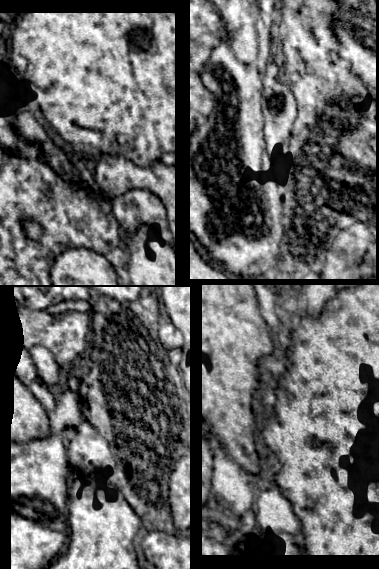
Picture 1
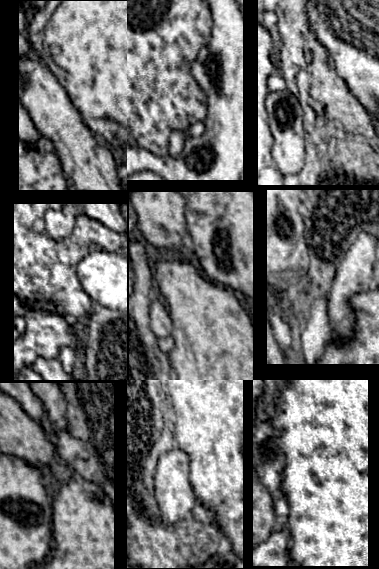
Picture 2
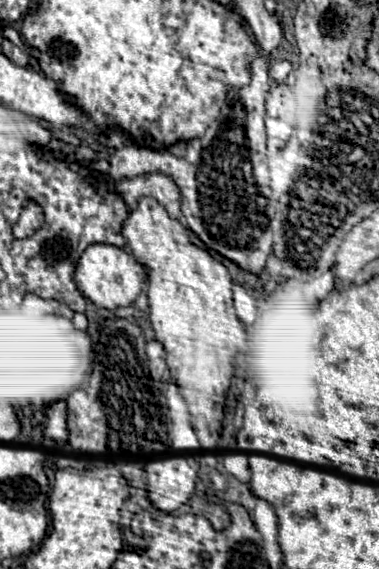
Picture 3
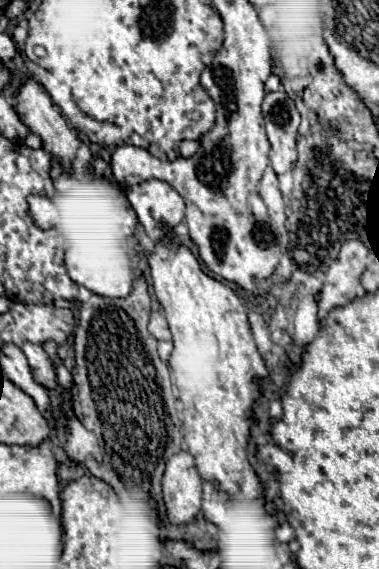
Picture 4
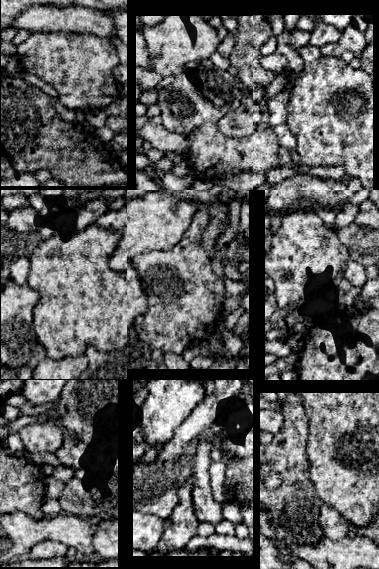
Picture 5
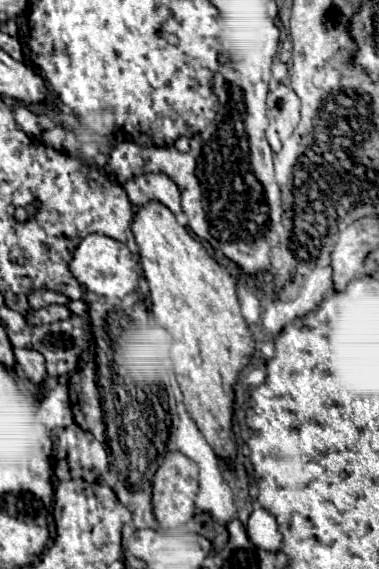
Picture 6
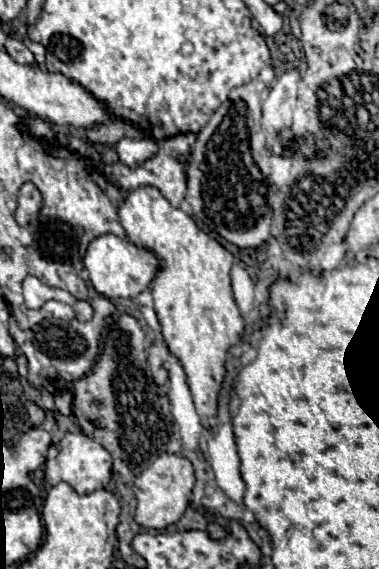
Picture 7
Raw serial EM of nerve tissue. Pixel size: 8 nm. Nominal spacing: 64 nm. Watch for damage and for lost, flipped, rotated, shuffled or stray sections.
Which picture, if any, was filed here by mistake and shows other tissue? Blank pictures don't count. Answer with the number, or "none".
5

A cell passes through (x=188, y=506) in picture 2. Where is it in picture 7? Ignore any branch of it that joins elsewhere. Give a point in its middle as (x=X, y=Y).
(x=164, y=490)

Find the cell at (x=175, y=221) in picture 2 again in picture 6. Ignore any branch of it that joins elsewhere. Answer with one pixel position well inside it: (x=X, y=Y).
(x=147, y=188)

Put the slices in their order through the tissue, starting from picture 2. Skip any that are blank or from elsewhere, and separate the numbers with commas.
2, 4, 1, 6, 3, 7

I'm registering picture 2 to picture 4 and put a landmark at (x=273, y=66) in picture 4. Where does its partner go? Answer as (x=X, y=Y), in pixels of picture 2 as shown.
(x=278, y=61)

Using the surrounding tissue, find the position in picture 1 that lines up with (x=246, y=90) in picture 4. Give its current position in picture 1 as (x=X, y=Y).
(x=243, y=84)

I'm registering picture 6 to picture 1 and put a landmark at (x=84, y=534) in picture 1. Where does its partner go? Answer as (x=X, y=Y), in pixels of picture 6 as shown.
(x=74, y=532)

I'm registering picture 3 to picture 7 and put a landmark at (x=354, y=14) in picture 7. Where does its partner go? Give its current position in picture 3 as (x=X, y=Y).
(x=353, y=19)

